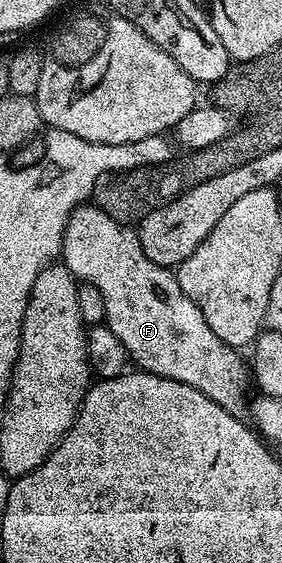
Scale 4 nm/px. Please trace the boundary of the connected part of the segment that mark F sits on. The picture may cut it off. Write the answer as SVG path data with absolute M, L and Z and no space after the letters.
M85 202L72 213L68 220L68 226L64 231L64 250L62 253L62 263L76 275L77 281L93 284L98 286L98 291L102 293L102 298L106 298L106 314L104 315L104 324L108 326L110 331L117 335L118 340L127 352L127 359L135 365L137 369L149 372L155 376L165 376L171 380L182 382L186 386L194 386L194 390L198 390L202 394L206 394L206 398L210 398L214 402L218 402L218 406L222 406L228 412L235 413L236 407L244 400L244 387L250 384L250 368L237 349L232 348L228 344L224 344L218 334L214 334L214 330L210 330L210 326L206 326L206 318L202 318L202 310L198 310L198 306L194 306L194 302L190 302L190 298L186 298L186 294L182 290L180 283L176 281L176 273L173 269L163 268L154 262L150 262L150 258L146 258L146 254L142 250L142 242L135 227L119 224L114 218L110 218L110 214L106 214L101 208L93 206L91 203Z

